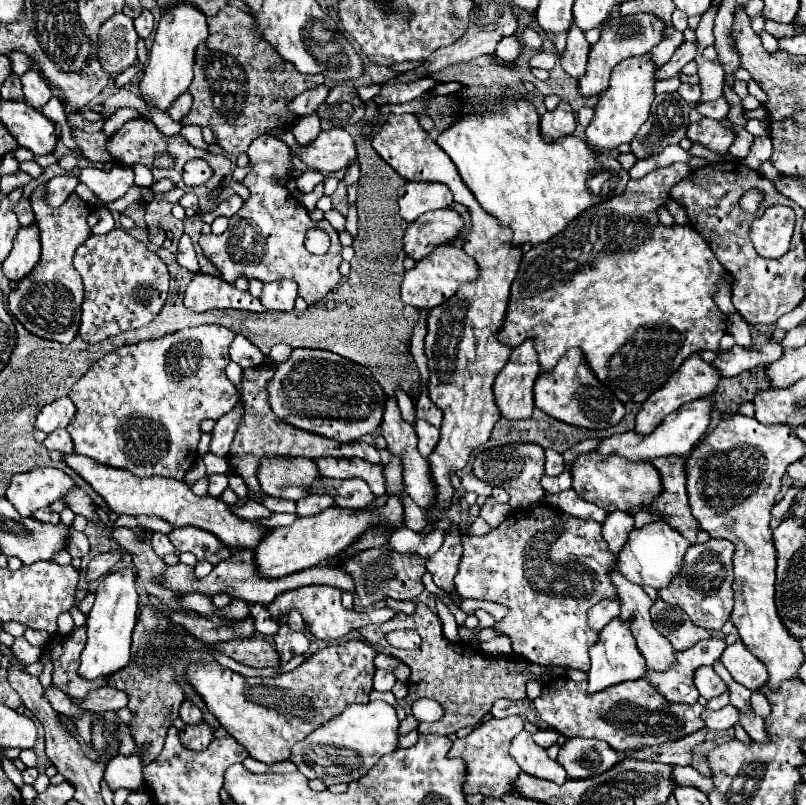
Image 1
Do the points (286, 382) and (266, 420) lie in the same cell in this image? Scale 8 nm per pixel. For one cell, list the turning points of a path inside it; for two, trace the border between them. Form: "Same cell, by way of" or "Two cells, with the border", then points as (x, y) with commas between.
Two cells, with the border (276, 363), (276, 372), (267, 386), (271, 410), (276, 413), (278, 419), (284, 420), (287, 424), (302, 428), (302, 431), (321, 435)

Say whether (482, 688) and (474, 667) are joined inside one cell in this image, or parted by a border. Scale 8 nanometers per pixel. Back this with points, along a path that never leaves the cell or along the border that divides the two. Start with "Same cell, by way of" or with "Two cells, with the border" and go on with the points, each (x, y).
Same cell, by way of (475, 679)

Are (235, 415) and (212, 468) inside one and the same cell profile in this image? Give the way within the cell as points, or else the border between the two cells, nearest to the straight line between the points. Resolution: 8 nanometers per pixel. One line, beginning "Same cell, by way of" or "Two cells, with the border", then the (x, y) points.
Two cells, with the border (210, 451), (213, 452), (214, 455), (220, 456), (221, 458), (227, 458)

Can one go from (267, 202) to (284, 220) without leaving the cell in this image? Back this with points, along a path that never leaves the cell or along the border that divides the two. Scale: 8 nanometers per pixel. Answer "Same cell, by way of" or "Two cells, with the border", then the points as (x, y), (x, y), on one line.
Same cell, by way of (275, 214)

